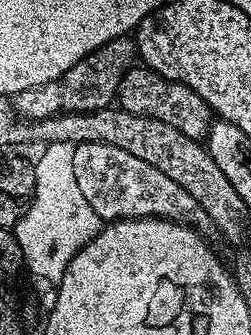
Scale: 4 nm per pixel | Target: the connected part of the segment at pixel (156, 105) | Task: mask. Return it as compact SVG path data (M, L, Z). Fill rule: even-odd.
M133 67L122 75L115 100L119 108L125 109L128 113L170 123L174 131L182 131L182 135L198 142L203 142L207 138L208 127L214 120L208 104L189 85L166 79L147 67Z

